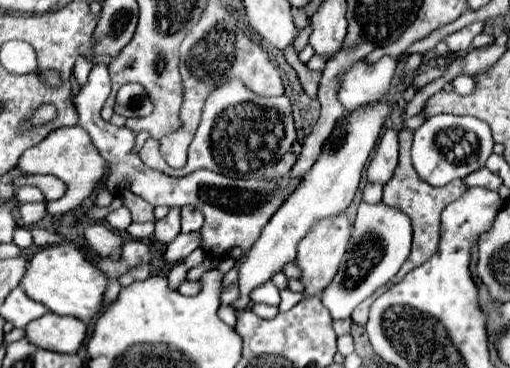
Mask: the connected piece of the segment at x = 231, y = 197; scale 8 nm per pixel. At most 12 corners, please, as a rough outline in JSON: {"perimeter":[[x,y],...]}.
{"perimeter":[[104,64],[80,88],[78,126],[108,160],[106,190],[152,206],[196,206],[200,248],[246,252],[302,178],[172,178],[100,118]]}

